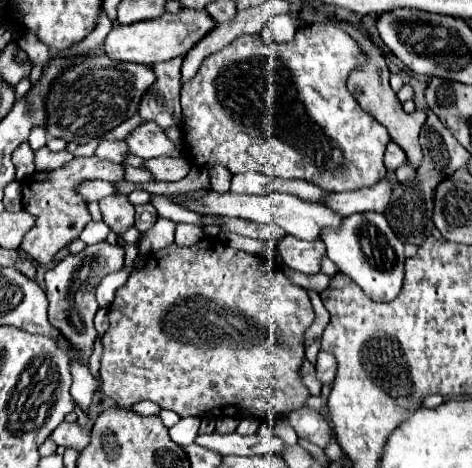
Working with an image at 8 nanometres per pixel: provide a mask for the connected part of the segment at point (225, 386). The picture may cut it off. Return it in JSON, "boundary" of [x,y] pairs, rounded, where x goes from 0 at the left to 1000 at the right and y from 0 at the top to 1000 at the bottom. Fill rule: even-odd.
{"boundary":[[[432,506],[415,524],[403,524],[403,528],[381,528],[381,524],[364,519],[364,541],[356,541],[356,532],[326,536],[309,553],[309,566],[301,575],[288,575],[284,583],[275,583],[271,600],[246,622],[246,635],[229,660],[229,682],[233,682],[233,699],[216,716],[220,759],[216,759],[212,806],[216,806],[216,835],[233,853],[242,853],[246,865],[254,865],[254,870],[275,870],[284,861],[314,853],[314,857],[335,861],[343,874],[360,874],[360,878],[377,882],[381,891],[585,895],[585,891],[597,891],[623,874],[636,874],[644,865],[644,853],[653,848],[648,827],[631,810],[631,788],[644,771],[644,707],[665,686],[665,665],[661,665],[648,618],[614,605],[597,579],[564,579],[559,583],[559,562],[534,541],[492,532],[483,524],[479,524],[479,541],[475,541],[475,515],[462,506]],[[436,643],[445,656],[441,665],[449,665],[449,682],[436,682]],[[470,669],[483,669],[483,673],[508,677],[508,682],[475,682]]]}

